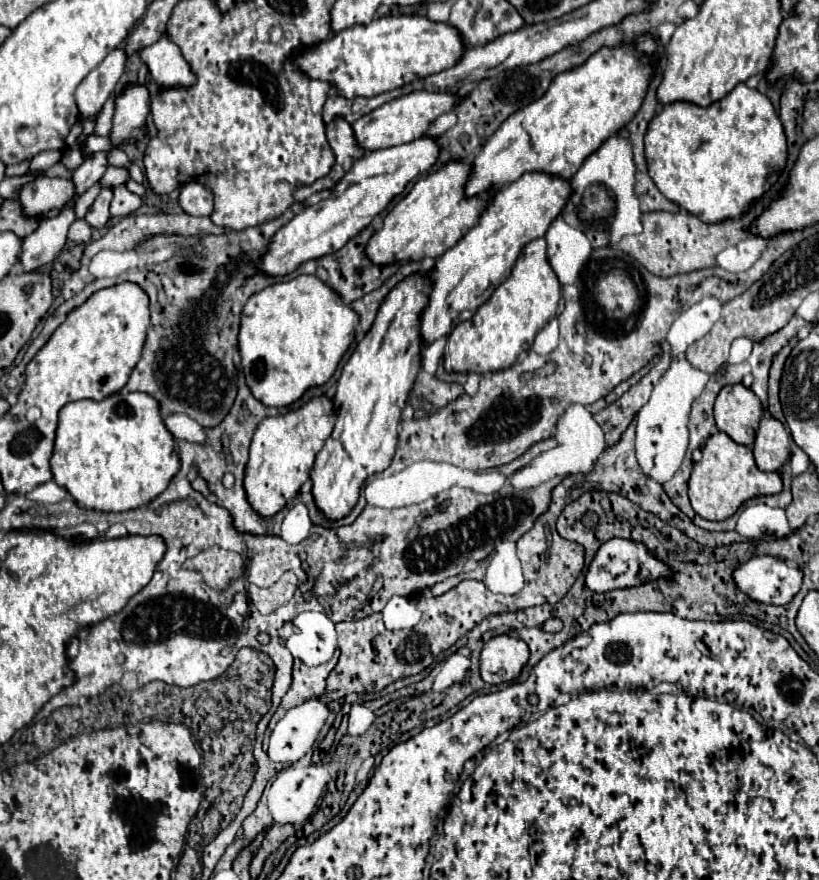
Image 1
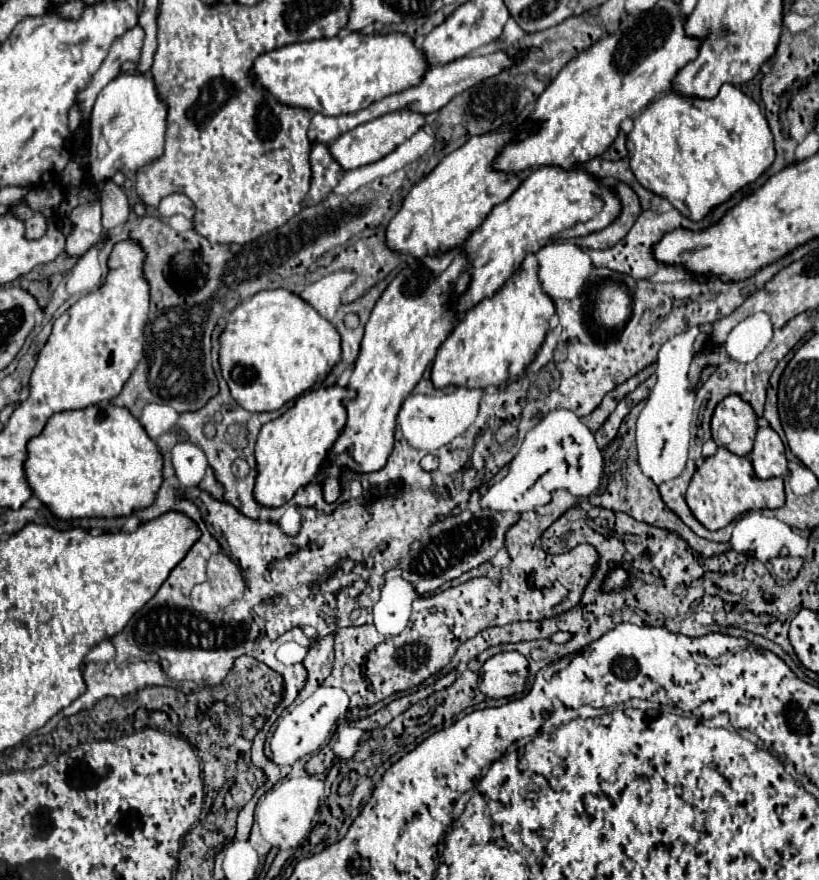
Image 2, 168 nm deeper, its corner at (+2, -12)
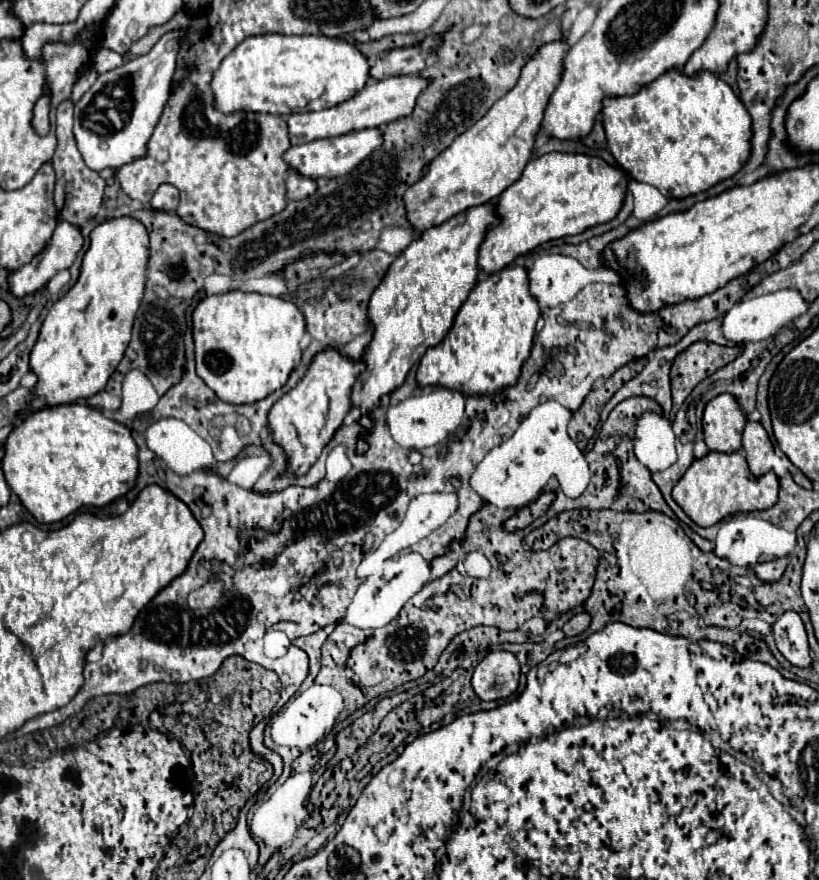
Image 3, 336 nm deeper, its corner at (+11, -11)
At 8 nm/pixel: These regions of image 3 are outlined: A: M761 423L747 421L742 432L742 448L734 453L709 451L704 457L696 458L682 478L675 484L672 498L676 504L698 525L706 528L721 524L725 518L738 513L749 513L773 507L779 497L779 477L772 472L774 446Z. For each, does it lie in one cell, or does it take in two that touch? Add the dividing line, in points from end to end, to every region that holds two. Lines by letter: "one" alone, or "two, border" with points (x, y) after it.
A: two, border (742, 449), (748, 469), (755, 476), (768, 471), (771, 472)

